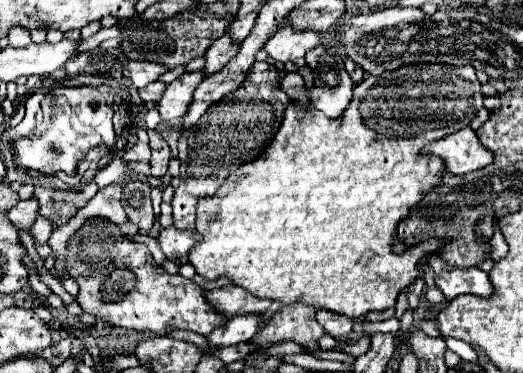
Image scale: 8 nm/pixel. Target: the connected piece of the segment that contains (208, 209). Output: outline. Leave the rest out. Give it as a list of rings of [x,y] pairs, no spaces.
[[[407,64],[407,68],[383,72],[381,76],[367,74],[359,84],[355,84],[351,104],[349,104],[349,108],[345,108],[345,112],[337,120],[329,120],[327,116],[321,116],[321,112],[317,112],[317,108],[313,108],[313,104],[309,104],[309,110],[307,110],[307,108],[301,108],[299,102],[291,100],[289,106],[285,108],[283,122],[281,122],[279,132],[273,138],[273,144],[269,144],[257,160],[247,162],[243,168],[237,168],[229,176],[229,180],[225,180],[223,186],[211,198],[199,200],[195,226],[197,226],[197,232],[203,234],[203,242],[199,246],[191,248],[189,262],[195,266],[195,270],[199,274],[203,274],[209,280],[215,280],[217,276],[225,274],[231,278],[233,284],[243,286],[245,290],[253,292],[255,296],[281,300],[283,304],[291,304],[295,300],[301,300],[309,306],[327,308],[331,312],[345,314],[349,318],[359,318],[361,314],[365,314],[369,310],[391,308],[395,304],[397,294],[405,286],[413,284],[413,280],[421,274],[421,270],[419,270],[421,258],[431,254],[431,252],[437,252],[445,244],[439,238],[431,238],[431,240],[423,240],[419,244],[407,246],[403,250],[403,254],[393,252],[393,242],[397,240],[399,222],[405,220],[411,214],[411,208],[417,206],[429,192],[433,192],[443,182],[443,174],[447,172],[445,162],[439,156],[423,154],[421,150],[425,144],[431,144],[439,136],[455,134],[461,128],[467,128],[471,124],[471,120],[475,118],[477,110],[483,108],[483,100],[485,100],[485,96],[479,90],[475,68],[473,66],[447,66],[447,64]]]

